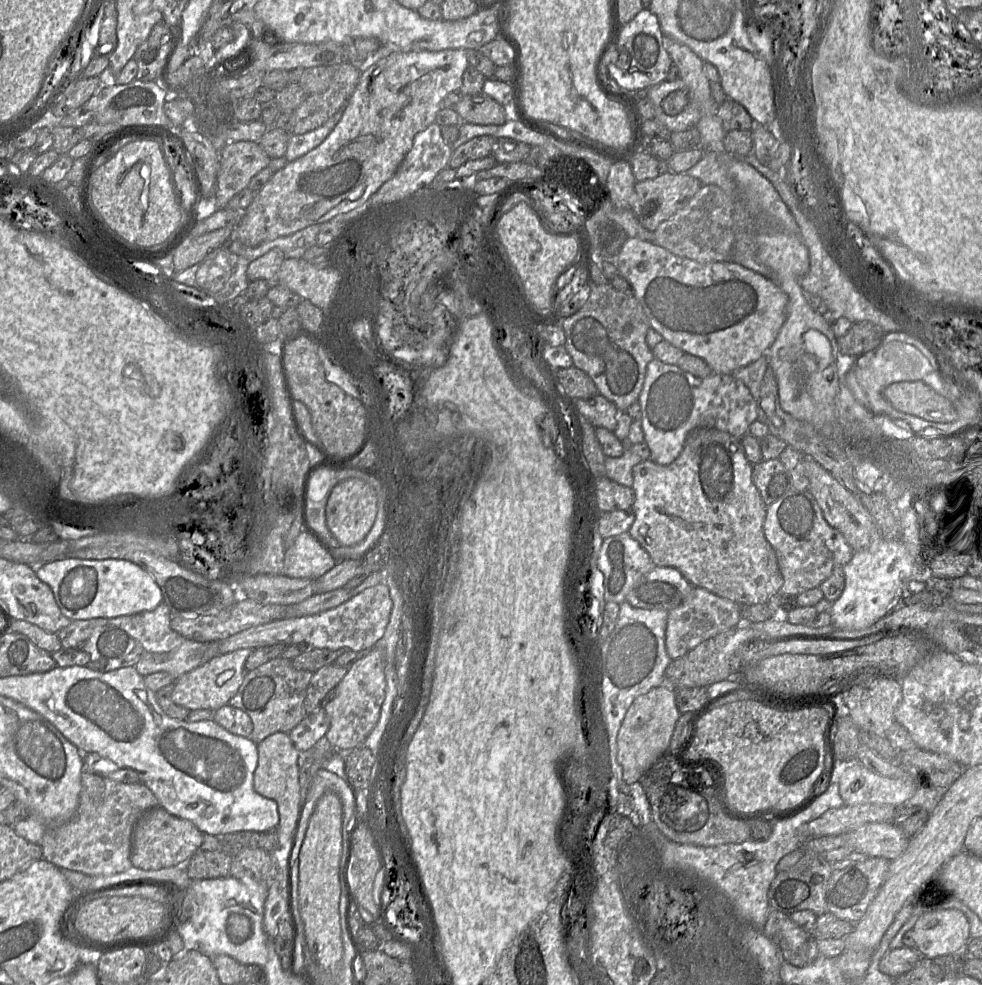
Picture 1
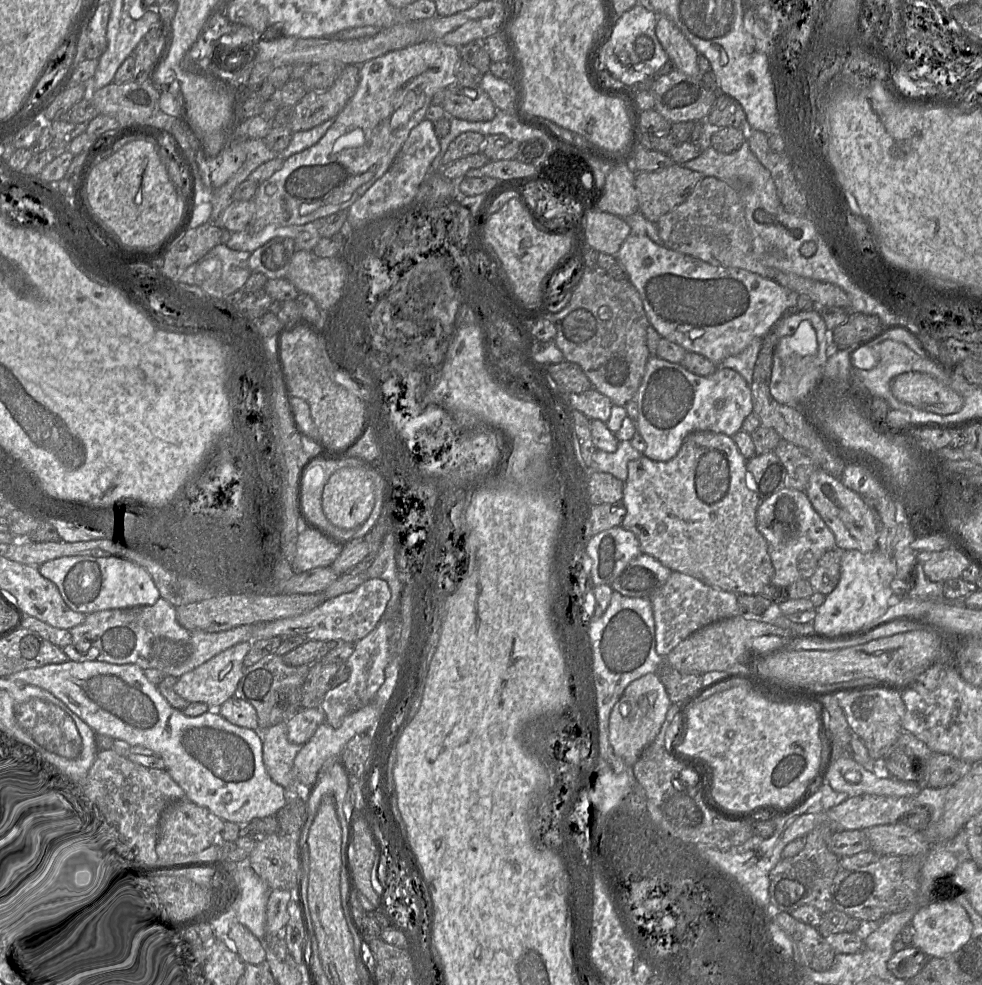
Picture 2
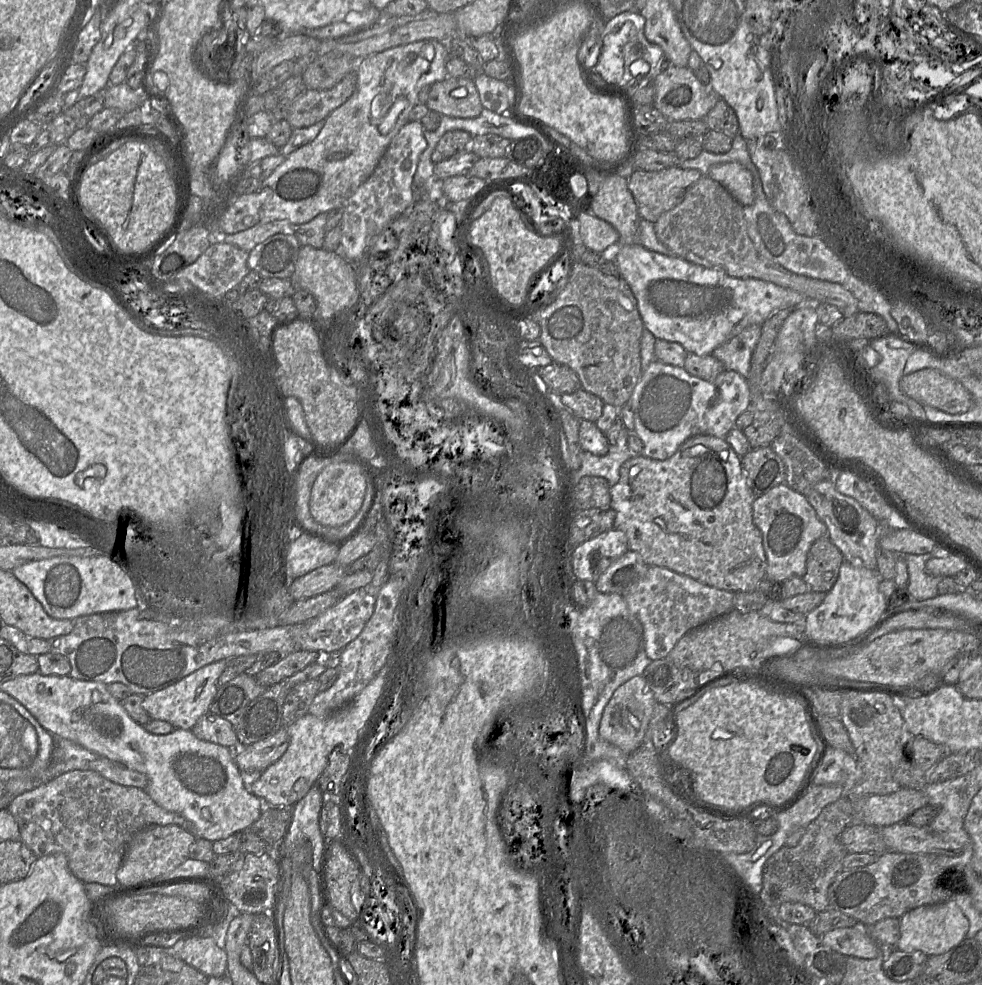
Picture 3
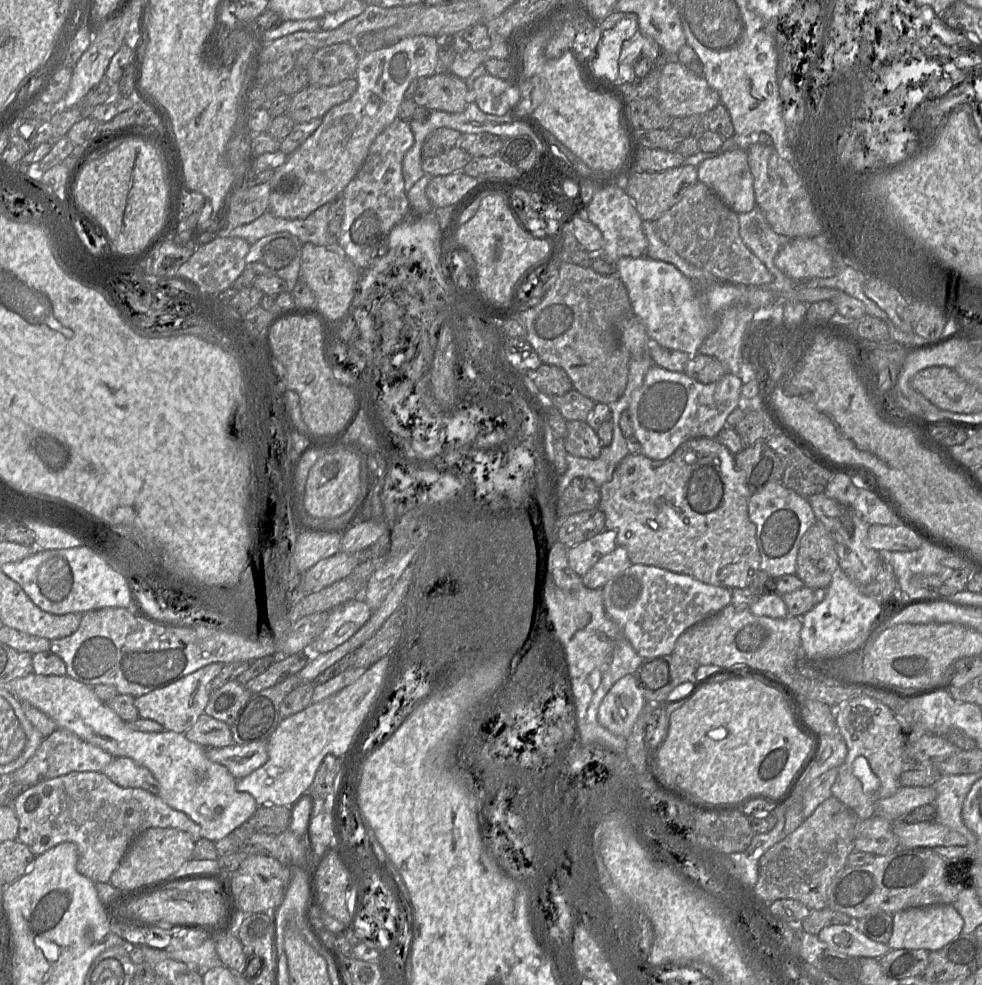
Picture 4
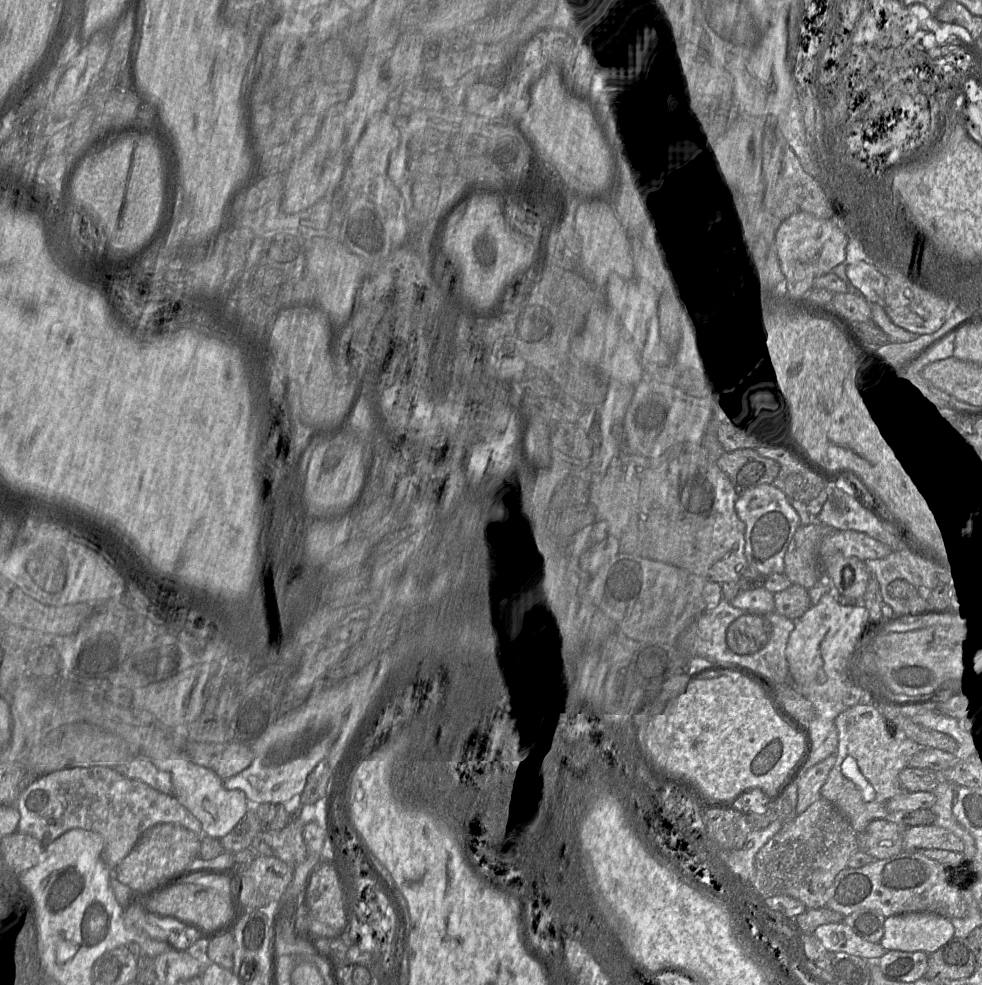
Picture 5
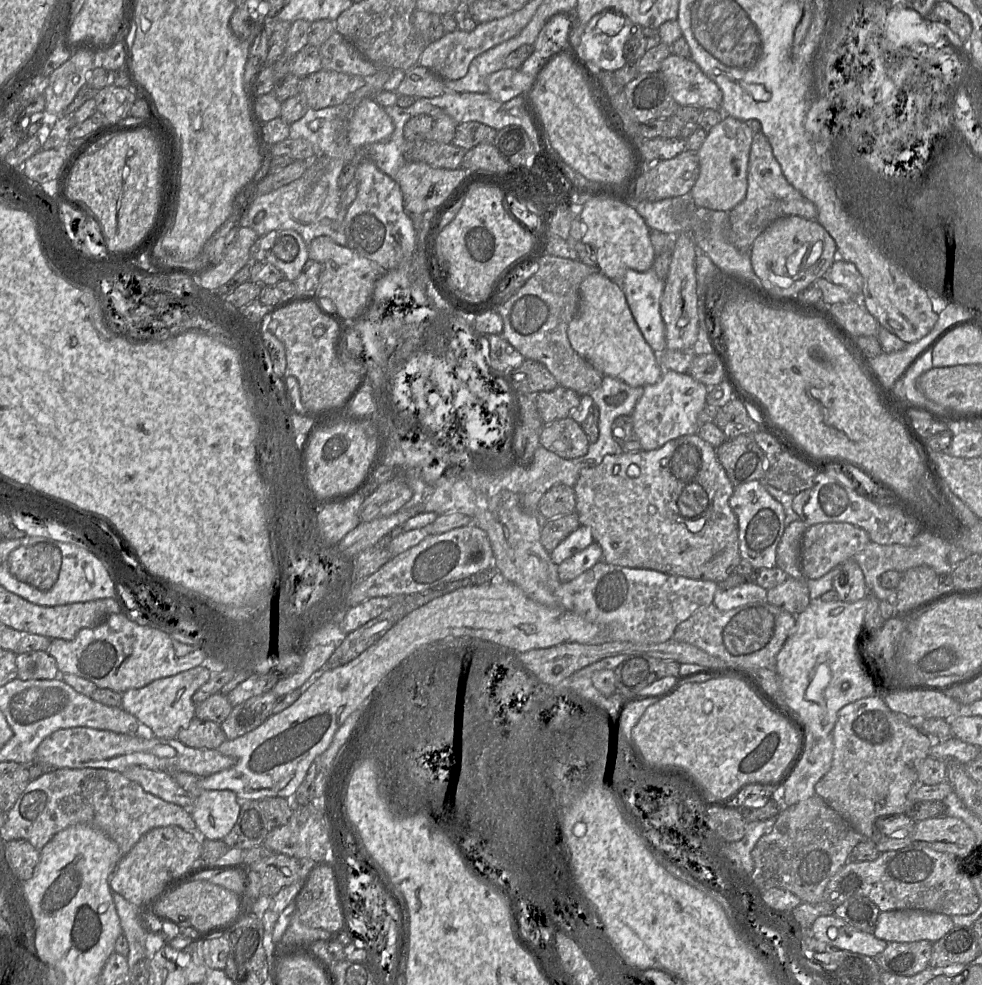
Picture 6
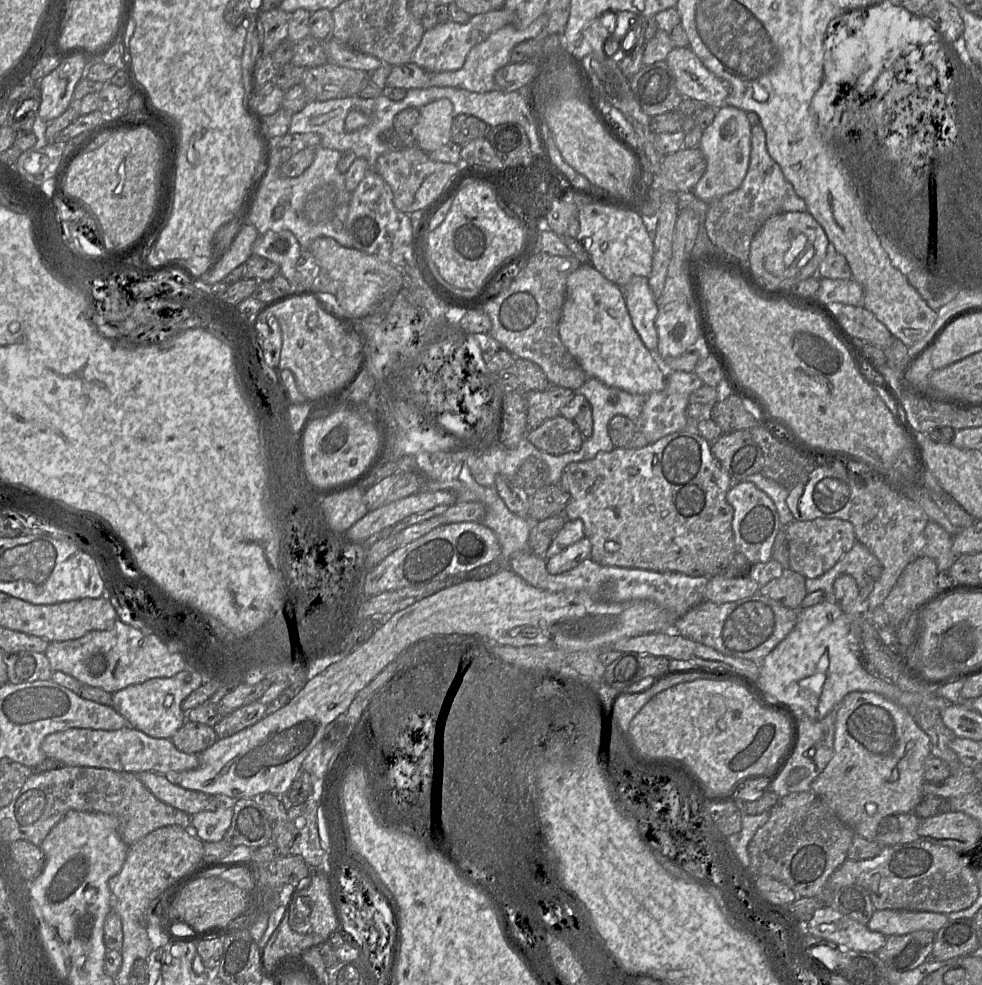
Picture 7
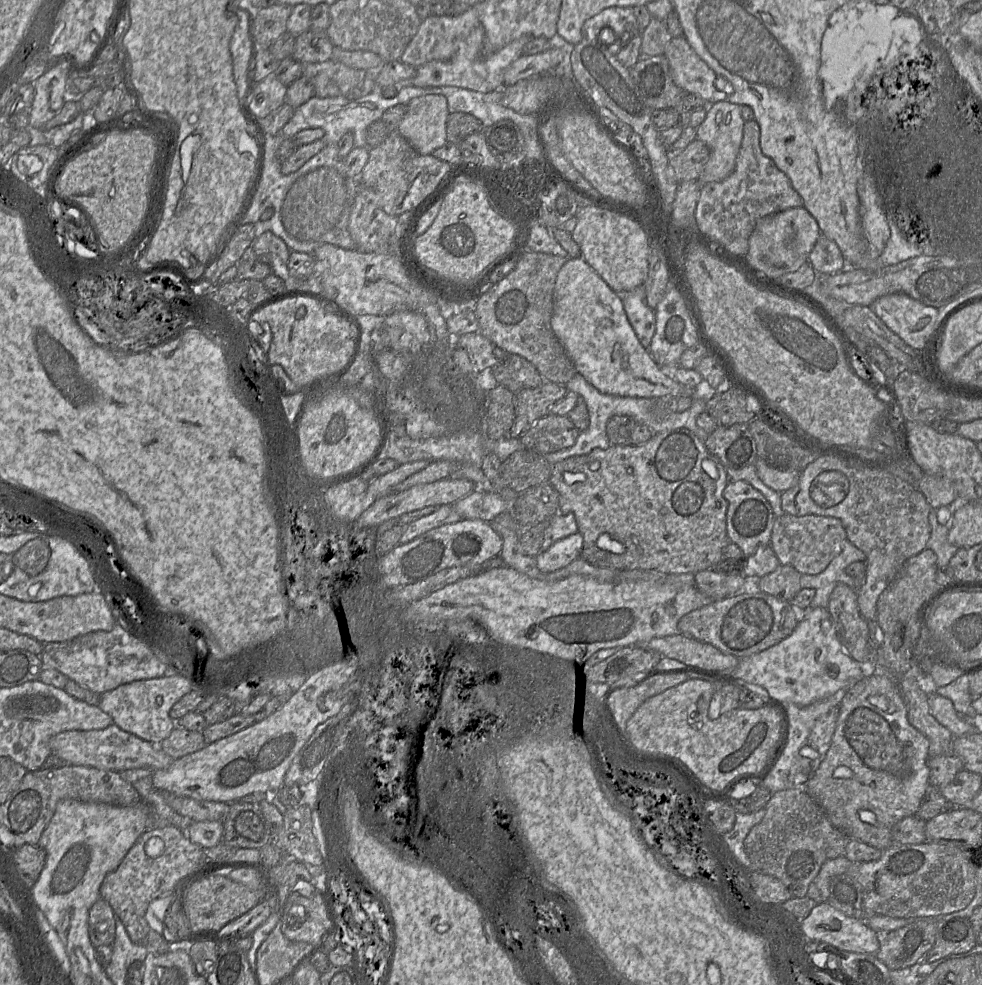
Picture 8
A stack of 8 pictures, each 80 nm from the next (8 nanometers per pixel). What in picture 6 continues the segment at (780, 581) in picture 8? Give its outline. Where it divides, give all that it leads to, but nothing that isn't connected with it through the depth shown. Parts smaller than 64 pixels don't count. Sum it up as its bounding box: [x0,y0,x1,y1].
[767,577,811,616]

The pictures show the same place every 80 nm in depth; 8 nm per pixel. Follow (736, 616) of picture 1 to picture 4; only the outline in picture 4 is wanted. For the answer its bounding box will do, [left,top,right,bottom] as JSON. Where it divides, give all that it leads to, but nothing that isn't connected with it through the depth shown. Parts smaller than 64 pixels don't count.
[602,563,731,658]

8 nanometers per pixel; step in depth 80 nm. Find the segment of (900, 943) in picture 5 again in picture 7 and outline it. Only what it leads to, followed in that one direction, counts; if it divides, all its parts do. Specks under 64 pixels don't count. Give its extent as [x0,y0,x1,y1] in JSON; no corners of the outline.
[867,909,948,937]

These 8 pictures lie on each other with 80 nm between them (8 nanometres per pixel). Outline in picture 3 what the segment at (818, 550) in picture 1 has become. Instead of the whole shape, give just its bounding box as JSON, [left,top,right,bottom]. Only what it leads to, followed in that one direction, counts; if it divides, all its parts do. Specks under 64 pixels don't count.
[753,483,828,583]

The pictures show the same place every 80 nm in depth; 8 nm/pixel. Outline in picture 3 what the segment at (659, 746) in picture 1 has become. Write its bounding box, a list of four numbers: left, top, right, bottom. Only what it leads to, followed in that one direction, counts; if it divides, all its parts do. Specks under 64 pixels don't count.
[599,675,656,754]

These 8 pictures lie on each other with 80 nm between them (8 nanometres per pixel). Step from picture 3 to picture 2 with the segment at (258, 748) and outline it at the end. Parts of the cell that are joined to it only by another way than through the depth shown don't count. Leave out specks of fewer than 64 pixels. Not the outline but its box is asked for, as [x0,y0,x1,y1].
[284,707,324,752]

